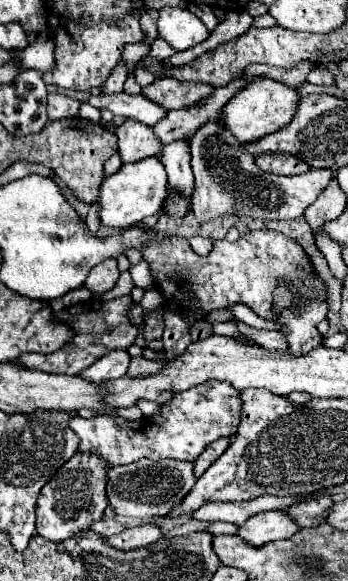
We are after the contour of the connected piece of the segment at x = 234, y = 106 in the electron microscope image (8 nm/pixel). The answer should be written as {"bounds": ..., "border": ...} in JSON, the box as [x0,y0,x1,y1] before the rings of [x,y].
{"bounds":[220,77,300,143],"border":[[[256,77],[252,83],[248,83],[248,87],[244,87],[240,93],[234,95],[234,99],[228,101],[220,117],[242,143],[252,143],[288,125],[296,115],[298,103],[300,103],[300,95],[296,89],[272,81],[268,77]]]}

